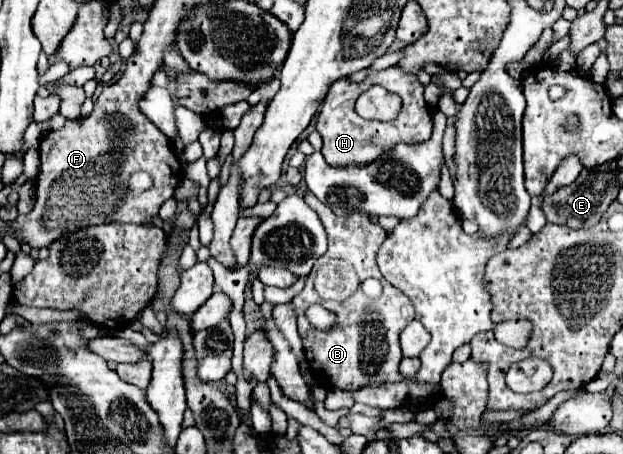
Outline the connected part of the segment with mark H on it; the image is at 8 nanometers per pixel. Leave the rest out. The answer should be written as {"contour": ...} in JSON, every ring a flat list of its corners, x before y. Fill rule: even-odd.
{"contour":[[388,67,380,73,368,75,362,83,338,79,330,87,330,91,322,103,322,109,320,109,318,121,316,121,316,131,324,139,322,155,328,165,332,165,332,167,366,167,398,143,416,145,416,143,428,141,428,137,432,135,432,109,424,101,424,85,420,85,416,75,398,73,398,69],[372,83,378,83,402,97,402,111,394,121,388,121,388,123,366,121,366,119,358,117,358,113,354,111,354,101]]}

